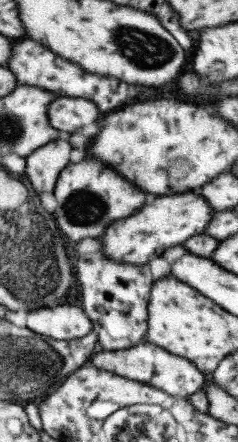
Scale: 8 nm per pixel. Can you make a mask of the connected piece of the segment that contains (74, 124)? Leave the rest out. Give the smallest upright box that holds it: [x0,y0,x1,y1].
[48,97,100,131]

